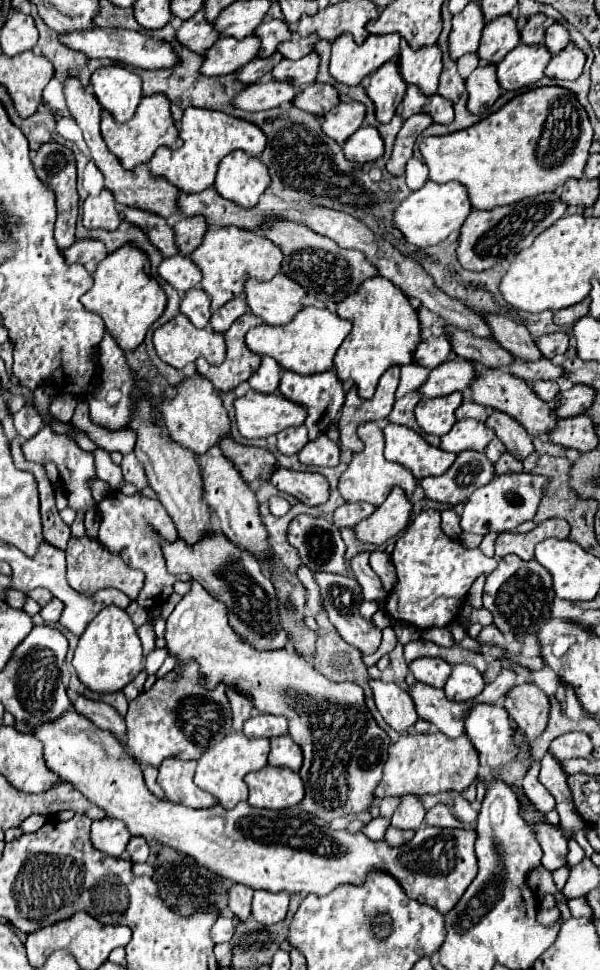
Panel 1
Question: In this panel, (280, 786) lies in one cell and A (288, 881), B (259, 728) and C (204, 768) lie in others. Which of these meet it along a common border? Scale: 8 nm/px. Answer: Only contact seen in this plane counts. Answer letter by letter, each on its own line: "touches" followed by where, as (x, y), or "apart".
A: touches (270, 808)
B: apart
C: touches (245, 780)

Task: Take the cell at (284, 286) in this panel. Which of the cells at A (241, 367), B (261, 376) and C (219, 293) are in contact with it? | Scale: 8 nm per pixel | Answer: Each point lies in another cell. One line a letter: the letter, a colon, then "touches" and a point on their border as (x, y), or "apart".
A: touches (256, 315)
B: apart
C: touches (256, 280)

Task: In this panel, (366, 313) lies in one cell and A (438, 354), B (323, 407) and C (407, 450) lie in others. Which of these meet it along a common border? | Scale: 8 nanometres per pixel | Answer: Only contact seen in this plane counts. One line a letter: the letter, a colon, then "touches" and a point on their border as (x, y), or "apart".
A: touches (415, 349)
B: touches (336, 376)
C: apart

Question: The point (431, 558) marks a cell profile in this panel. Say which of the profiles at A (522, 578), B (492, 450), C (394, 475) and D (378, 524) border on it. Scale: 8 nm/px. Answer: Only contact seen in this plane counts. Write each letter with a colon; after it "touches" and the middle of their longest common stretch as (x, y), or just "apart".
A: touches (495, 568)
B: apart
C: apart
D: touches (406, 527)

